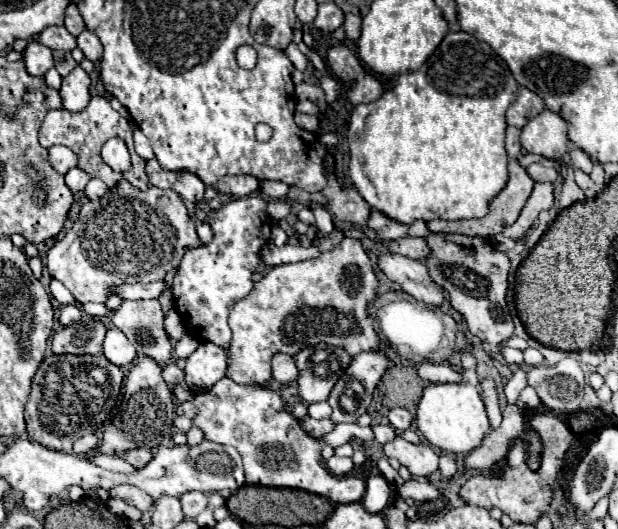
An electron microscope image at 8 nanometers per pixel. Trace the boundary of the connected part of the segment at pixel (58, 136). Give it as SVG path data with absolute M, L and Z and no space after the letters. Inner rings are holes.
M94 96L90 100L90 104L82 110L82 112L68 112L68 110L52 110L46 114L42 126L40 126L40 144L42 146L56 146L56 144L62 144L62 146L68 146L72 148L72 152L76 152L78 156L78 168L82 168L88 176L92 178L100 178L104 180L110 188L114 188L118 182L122 180L128 180L136 190L140 192L146 192L148 190L148 176L146 176L146 160L142 160L136 152L134 152L134 142L132 142L132 130L130 130L130 124L126 118L122 118L110 104L106 98L102 96ZM108 138L124 138L126 144L128 144L128 150L132 154L132 170L128 172L114 172L102 158L100 158L100 148L102 144L108 140Z

